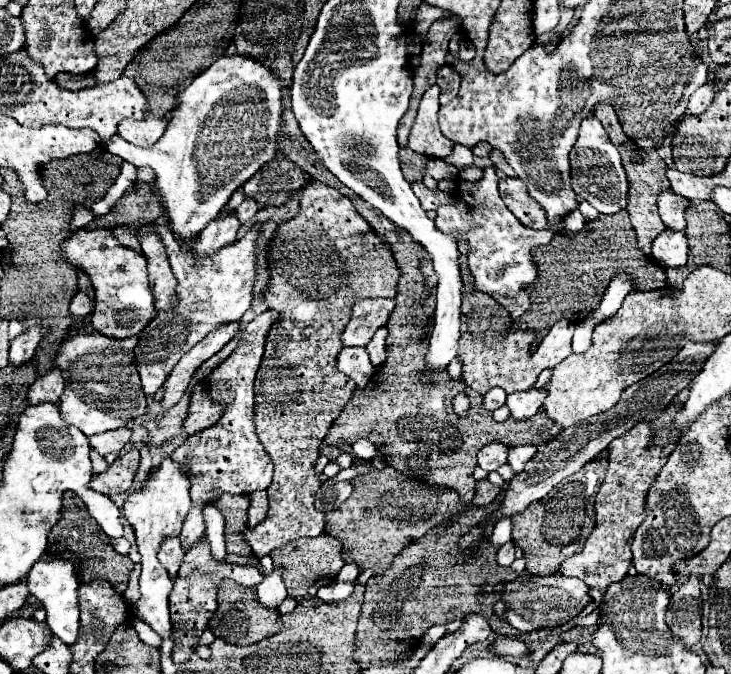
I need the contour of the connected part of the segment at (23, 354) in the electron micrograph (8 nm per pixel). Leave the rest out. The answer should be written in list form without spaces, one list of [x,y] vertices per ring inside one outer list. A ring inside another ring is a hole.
[[[36,326],[14,338],[10,344],[10,364],[14,366],[26,364],[34,356],[34,350],[40,340],[42,340],[42,328]]]

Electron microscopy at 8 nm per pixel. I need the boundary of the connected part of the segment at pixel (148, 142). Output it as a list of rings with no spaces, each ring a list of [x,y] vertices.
[[[146,116],[146,120],[124,120],[118,128],[118,134],[140,146],[140,148],[146,148],[146,146],[152,146],[154,142],[160,140],[160,136],[164,134],[164,130],[168,128],[168,118],[166,116]]]

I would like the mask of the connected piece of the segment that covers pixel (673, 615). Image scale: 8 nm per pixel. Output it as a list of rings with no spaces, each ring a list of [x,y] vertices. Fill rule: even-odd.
[[[690,576],[672,594],[666,612],[666,624],[686,648],[692,648],[702,638],[702,594],[698,584],[700,578]]]

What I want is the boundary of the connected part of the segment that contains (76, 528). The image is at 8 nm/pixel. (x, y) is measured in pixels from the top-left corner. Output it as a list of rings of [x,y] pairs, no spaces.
[[[74,492],[64,494],[64,506],[62,506],[62,520],[52,528],[50,532],[50,554],[70,560],[76,566],[80,582],[90,582],[94,578],[108,580],[120,594],[124,594],[128,586],[128,576],[134,568],[134,562],[128,556],[118,554],[108,540],[100,540],[102,528],[98,522],[88,514],[82,498]]]

